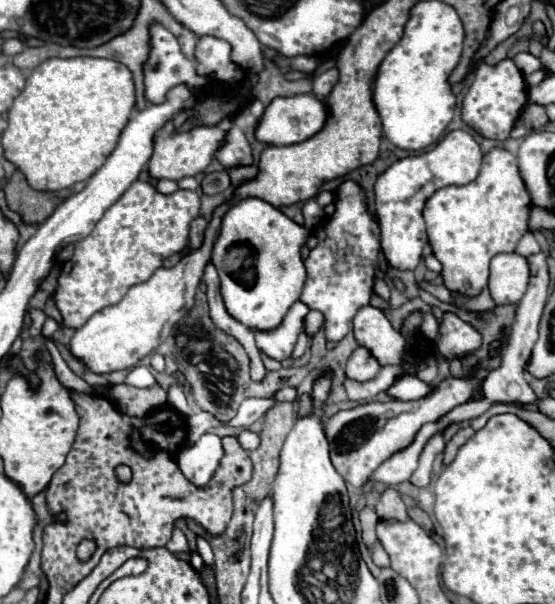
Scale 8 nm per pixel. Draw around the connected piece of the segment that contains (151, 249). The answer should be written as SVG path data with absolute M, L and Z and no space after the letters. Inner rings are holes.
M137 180L105 212L93 232L75 244L75 254L61 272L55 302L63 316L63 326L81 328L95 312L117 304L125 292L149 280L163 260L183 252L189 244L189 224L199 216L201 198L191 190L161 194L151 182Z

